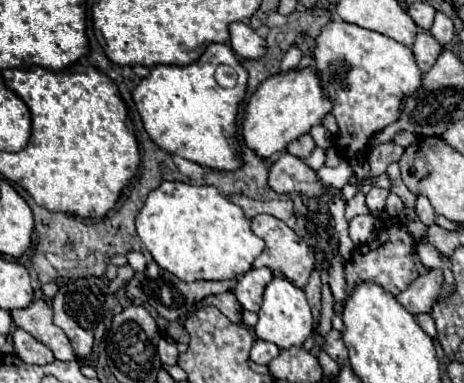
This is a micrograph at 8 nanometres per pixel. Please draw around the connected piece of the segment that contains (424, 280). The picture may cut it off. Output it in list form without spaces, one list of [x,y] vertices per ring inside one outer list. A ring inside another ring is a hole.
[[[429,268],[427,272],[419,274],[405,292],[397,296],[397,300],[411,312],[431,312],[431,302],[439,296],[439,290],[443,288],[443,270],[441,268]]]

